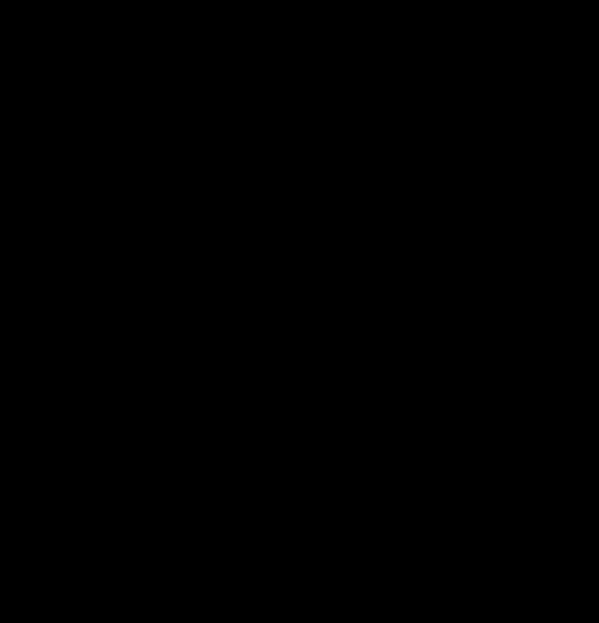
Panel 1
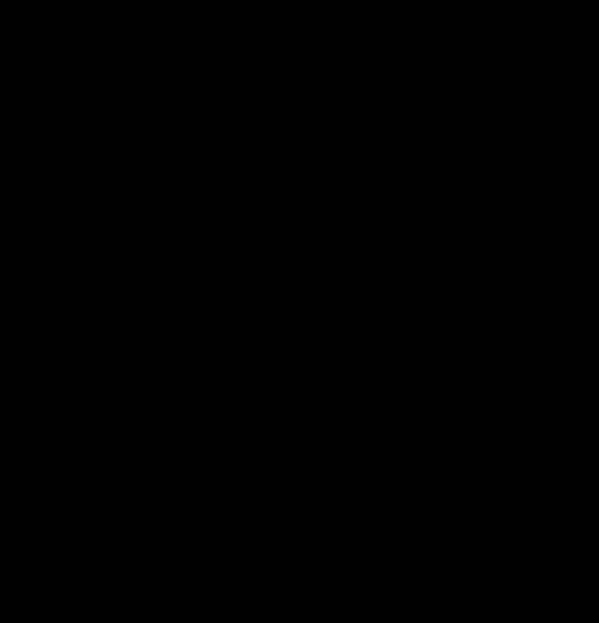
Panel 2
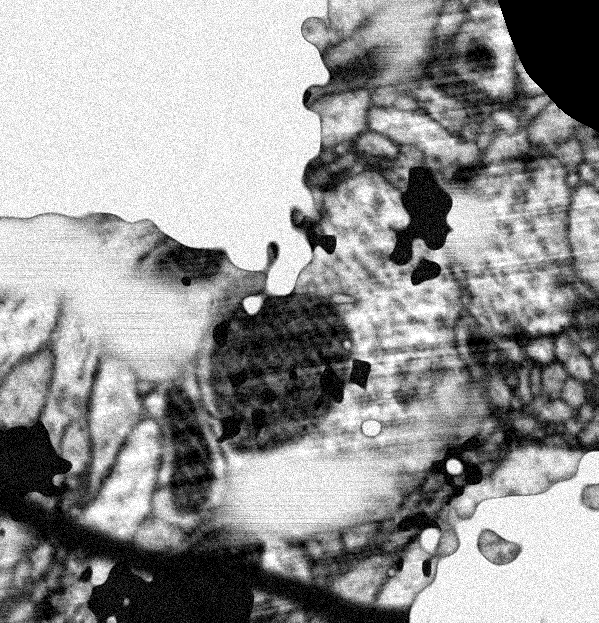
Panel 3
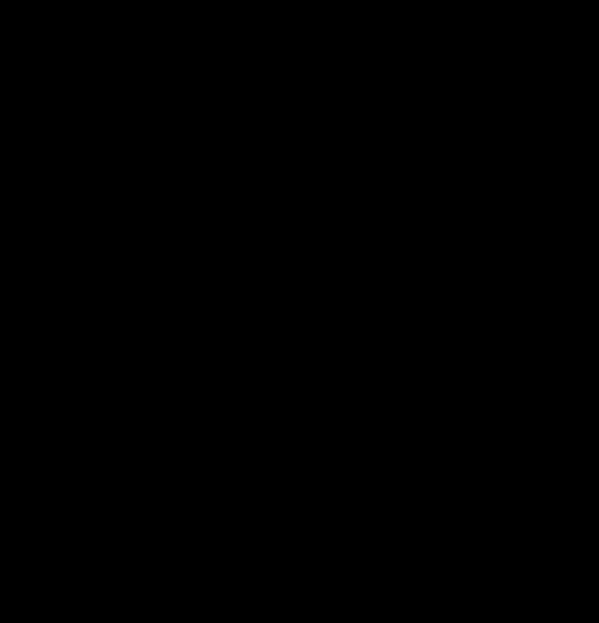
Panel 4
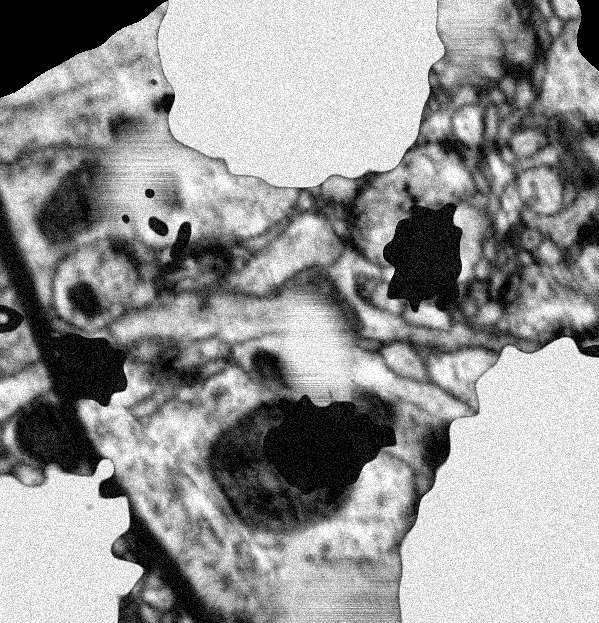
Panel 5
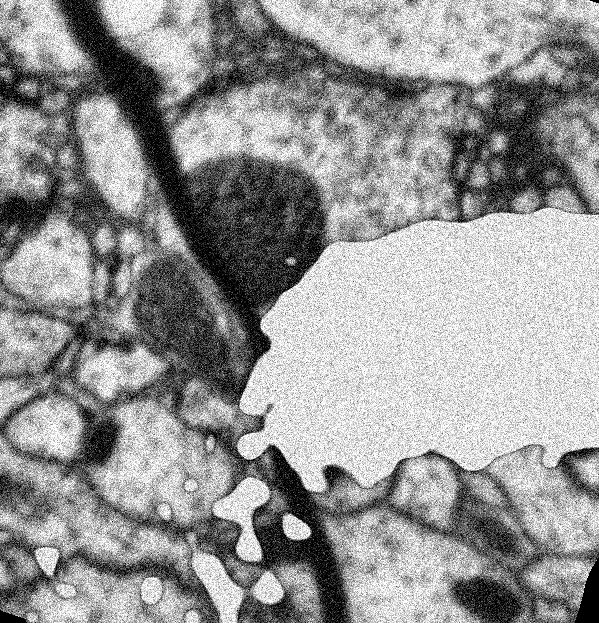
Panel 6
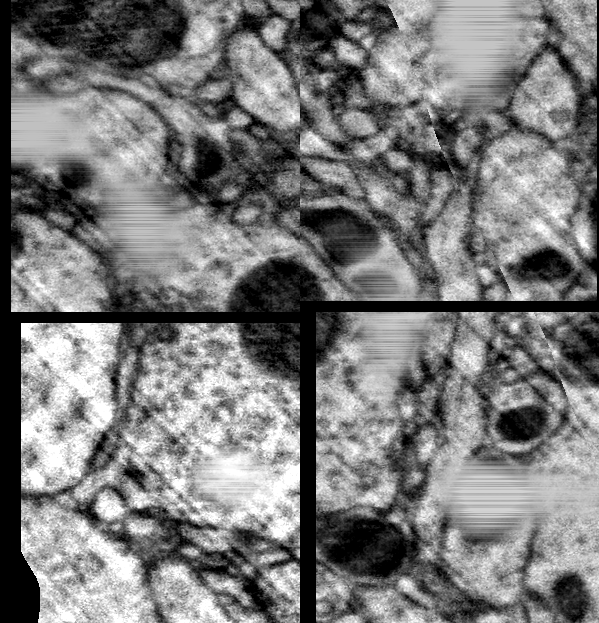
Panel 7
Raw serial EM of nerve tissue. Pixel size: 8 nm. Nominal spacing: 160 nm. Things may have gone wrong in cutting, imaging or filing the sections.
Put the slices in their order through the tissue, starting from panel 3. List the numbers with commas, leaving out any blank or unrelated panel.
3, 6, 5, 7

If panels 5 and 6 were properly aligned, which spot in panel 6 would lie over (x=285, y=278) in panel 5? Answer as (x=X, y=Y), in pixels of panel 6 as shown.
(x=166, y=342)

